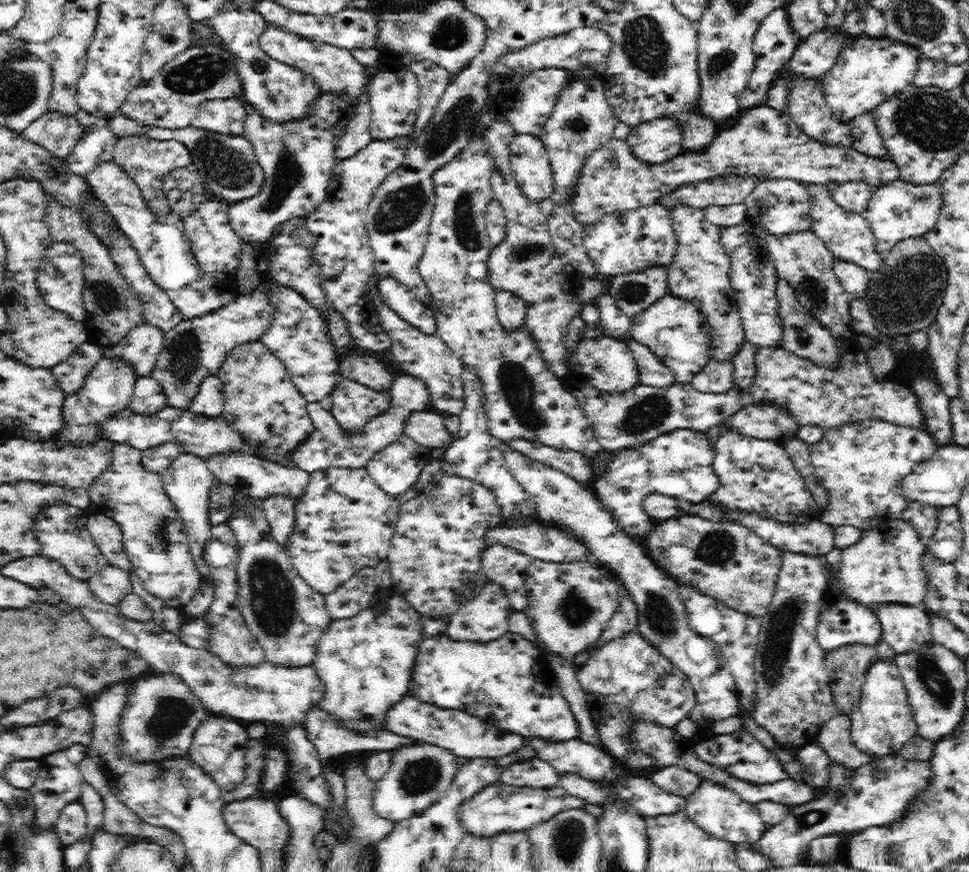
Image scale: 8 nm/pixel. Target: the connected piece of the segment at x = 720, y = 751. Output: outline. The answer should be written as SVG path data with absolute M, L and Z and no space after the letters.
M745 730L726 736L714 736L712 740L708 737L698 739L696 755L704 762L726 769L735 778L753 784L769 784L789 778L784 766L773 752L757 742L752 734Z

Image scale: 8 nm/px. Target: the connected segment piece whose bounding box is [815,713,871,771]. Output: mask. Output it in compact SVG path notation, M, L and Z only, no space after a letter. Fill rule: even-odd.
M845 713L828 720L823 724L823 729L820 730L815 742L824 747L836 766L853 771L870 763L871 758L860 753L851 741L850 720L850 716Z

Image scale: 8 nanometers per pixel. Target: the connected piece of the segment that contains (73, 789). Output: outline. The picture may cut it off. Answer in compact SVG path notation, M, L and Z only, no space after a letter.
M72 746L68 750L62 750L49 756L42 757L40 763L40 776L34 782L34 786L29 789L33 802L37 808L37 822L43 828L53 828L53 824L58 820L61 810L71 802L82 797L82 784L85 782L80 762L87 755L87 748L82 746Z

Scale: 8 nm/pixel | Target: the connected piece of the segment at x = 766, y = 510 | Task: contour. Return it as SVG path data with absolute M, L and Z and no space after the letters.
M726 431L713 448L712 470L716 473L716 487L697 504L716 509L723 518L722 522L742 525L742 518L754 513L767 522L804 525L823 516L824 509L792 462L791 455L774 441Z

